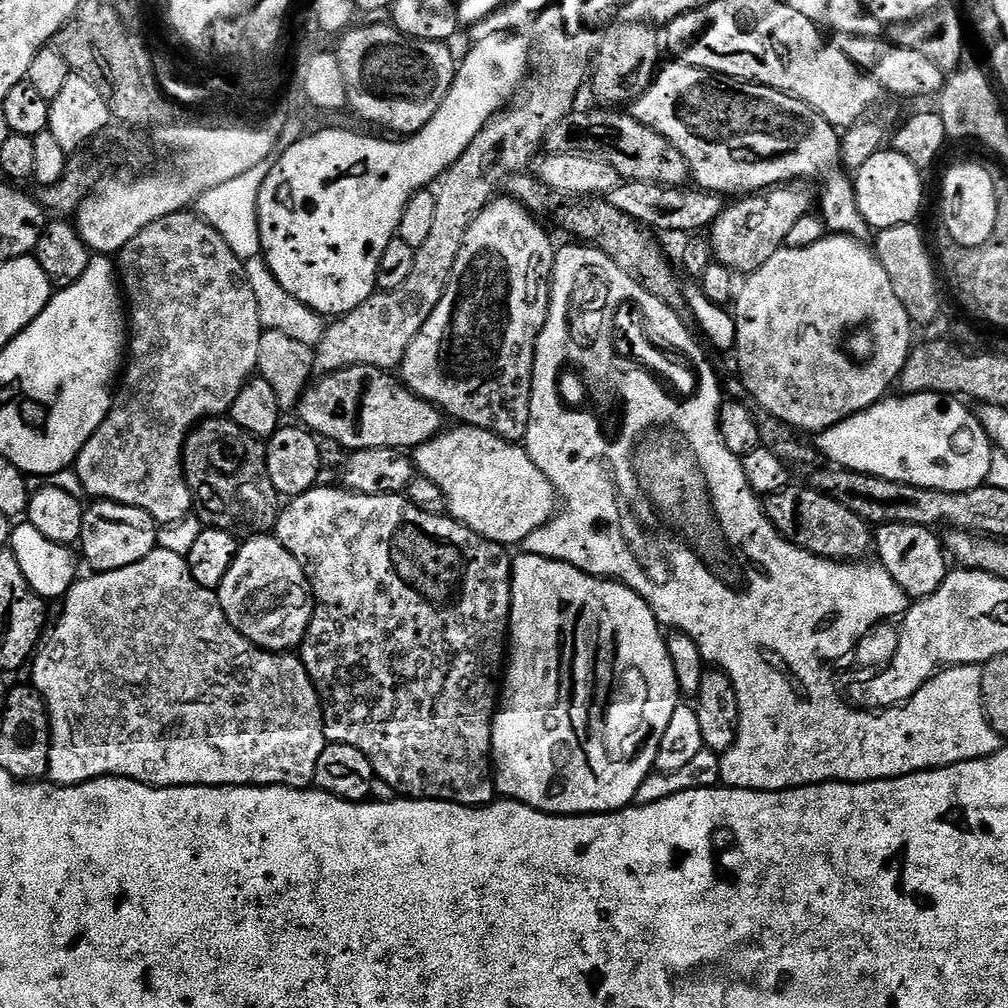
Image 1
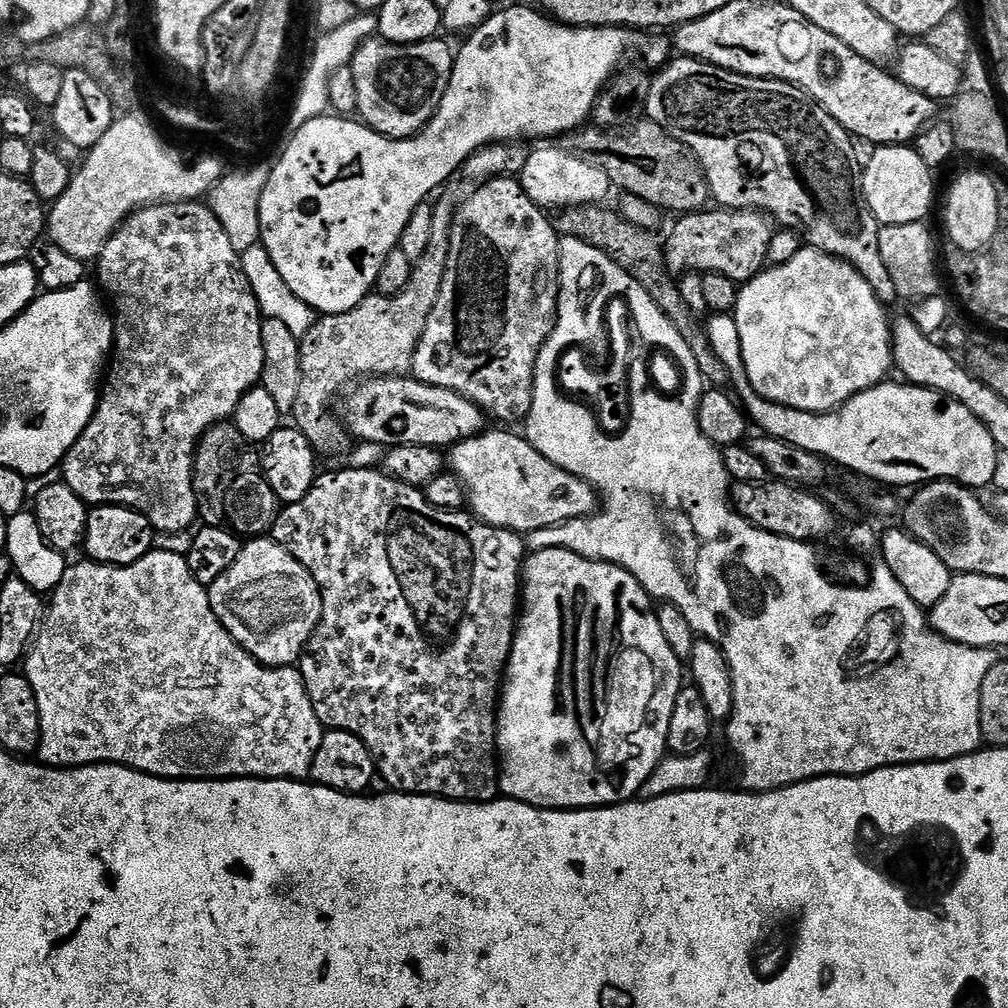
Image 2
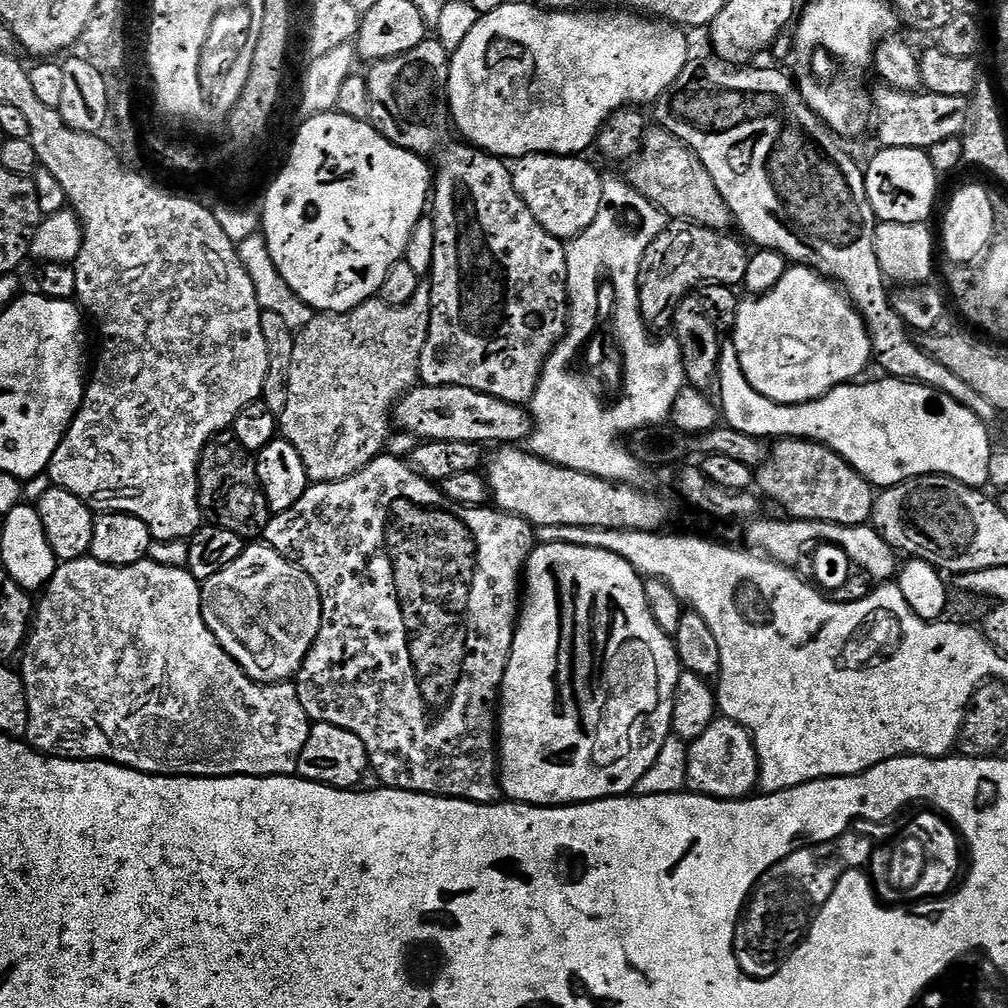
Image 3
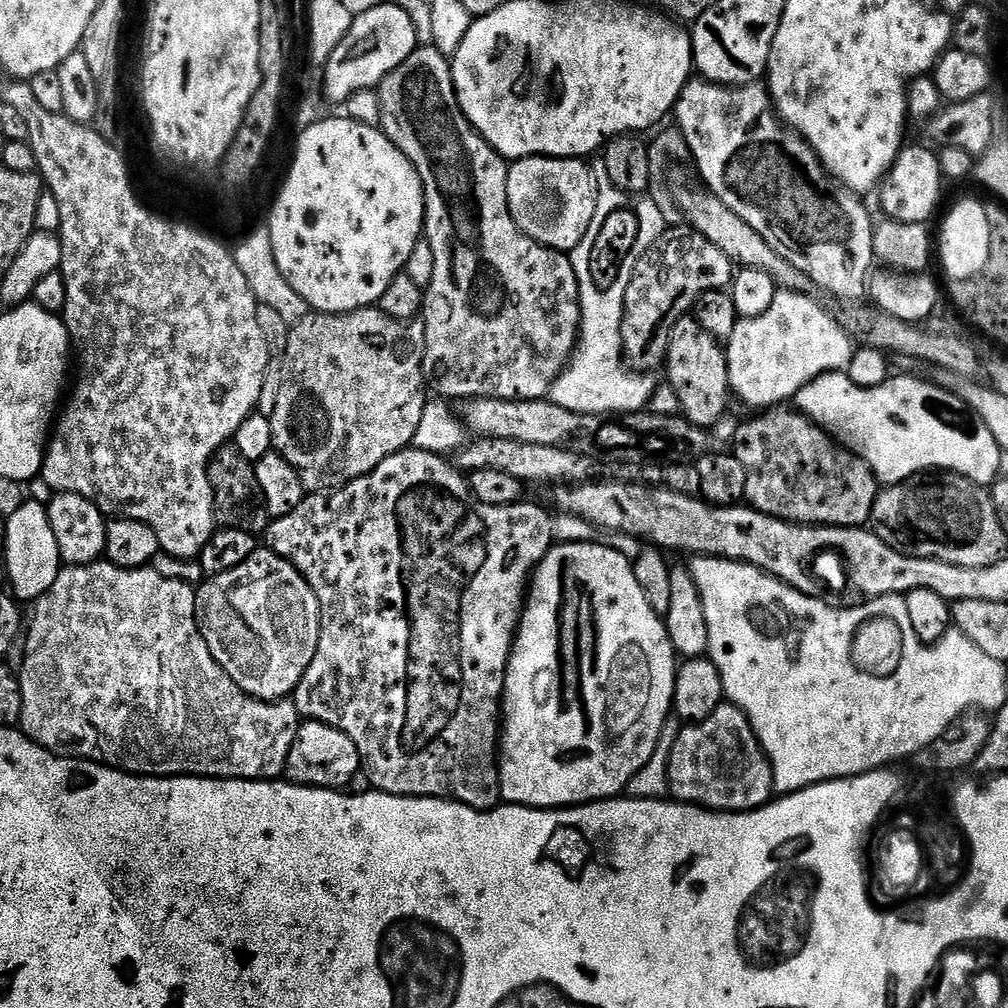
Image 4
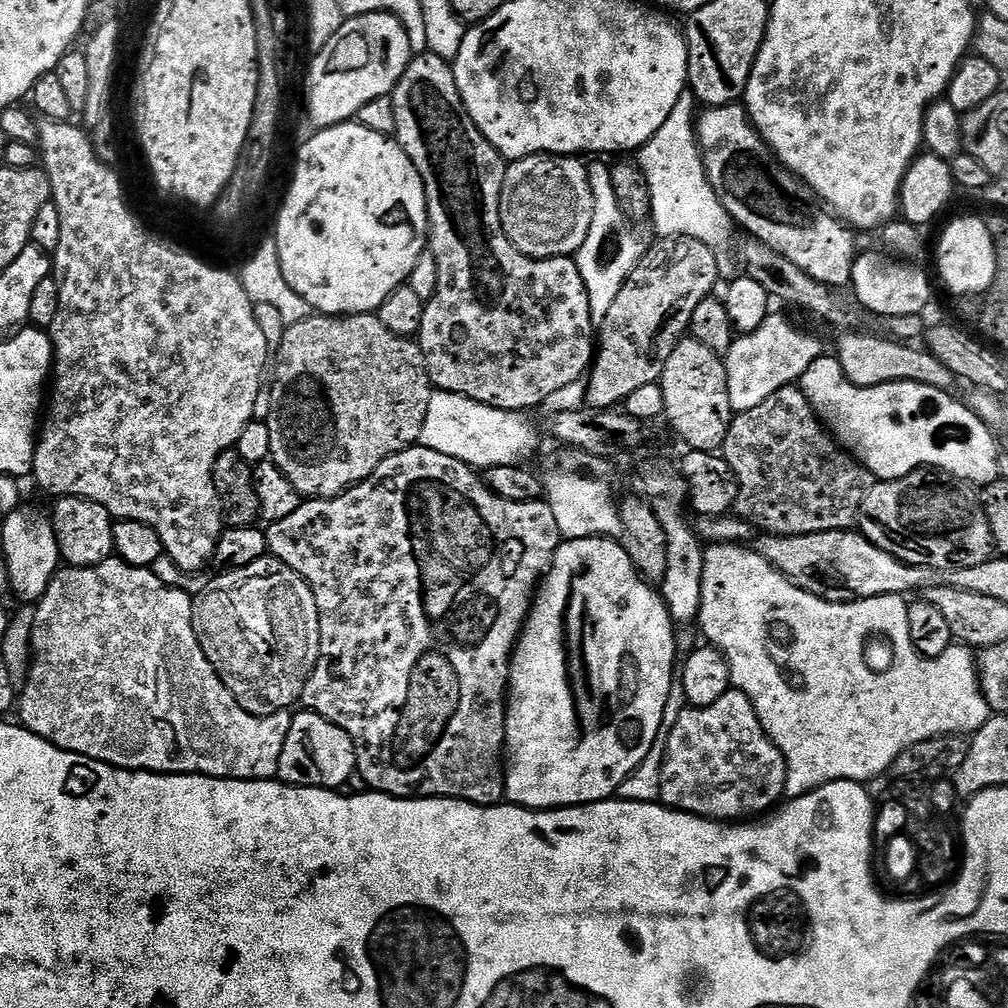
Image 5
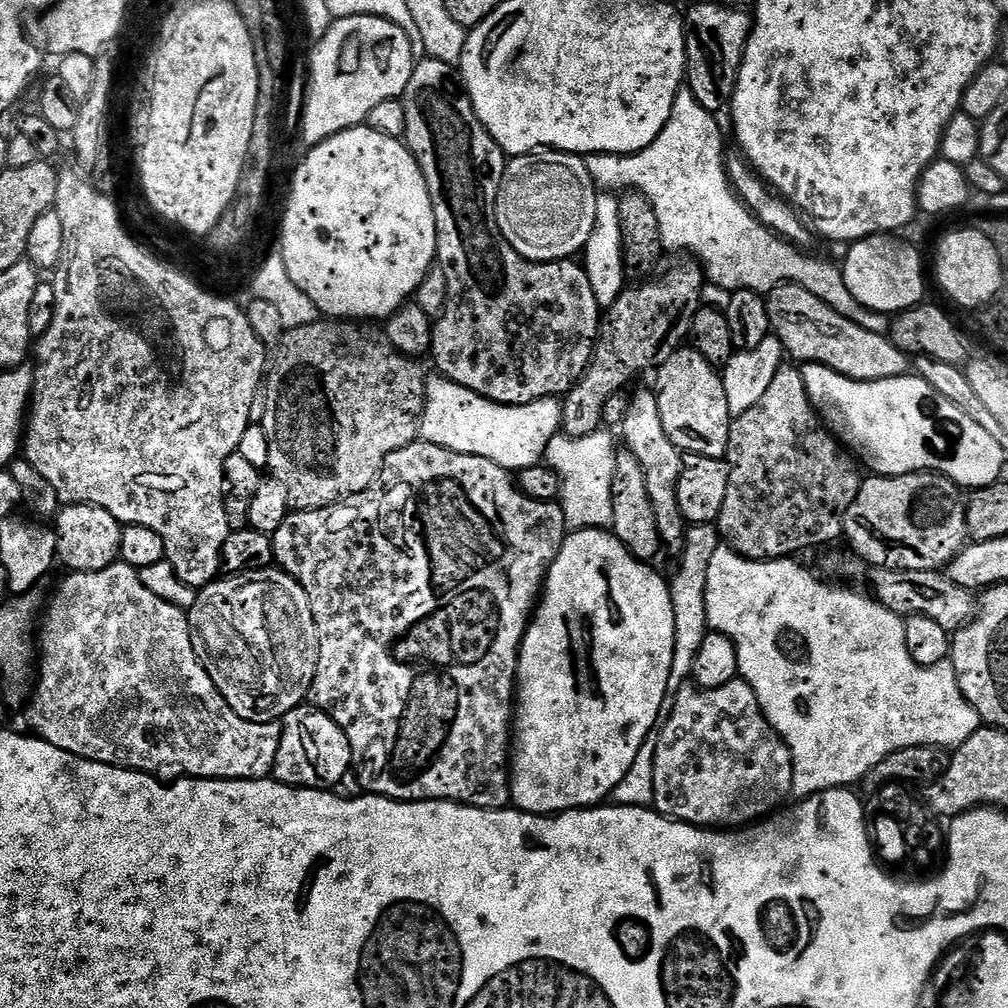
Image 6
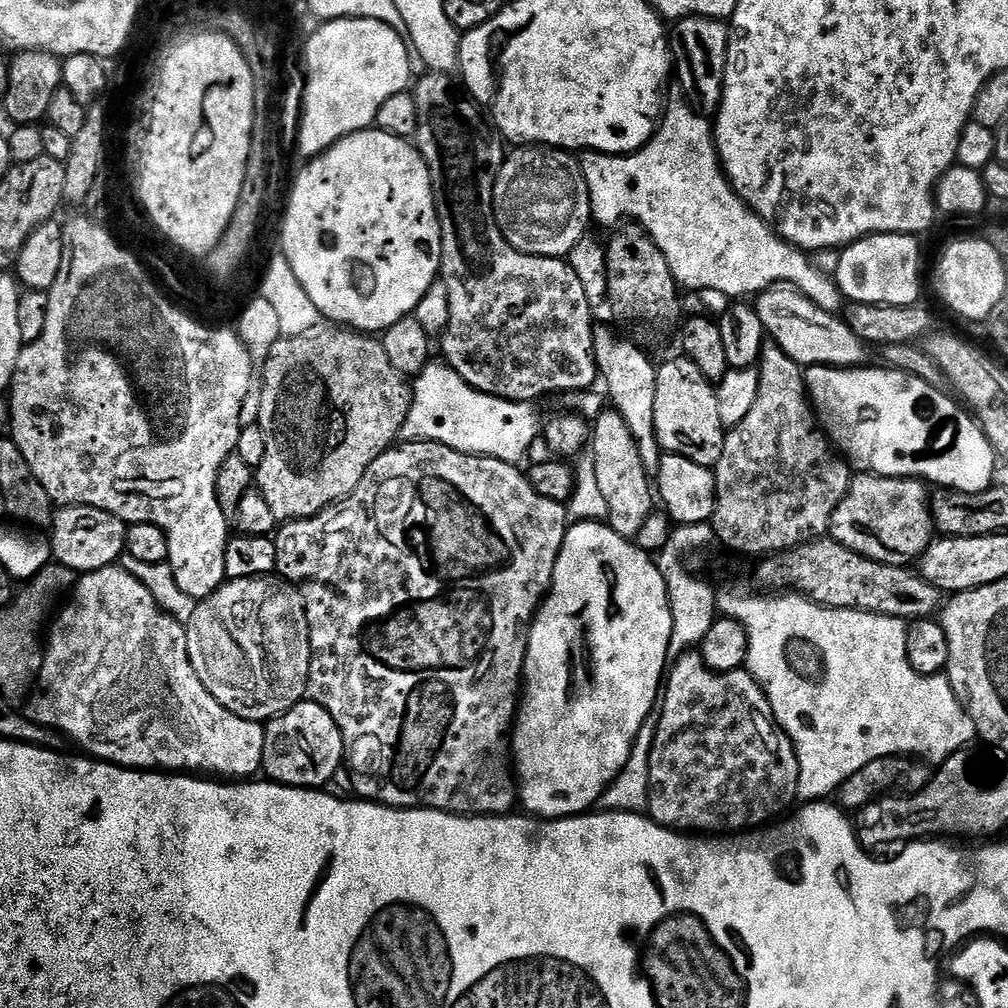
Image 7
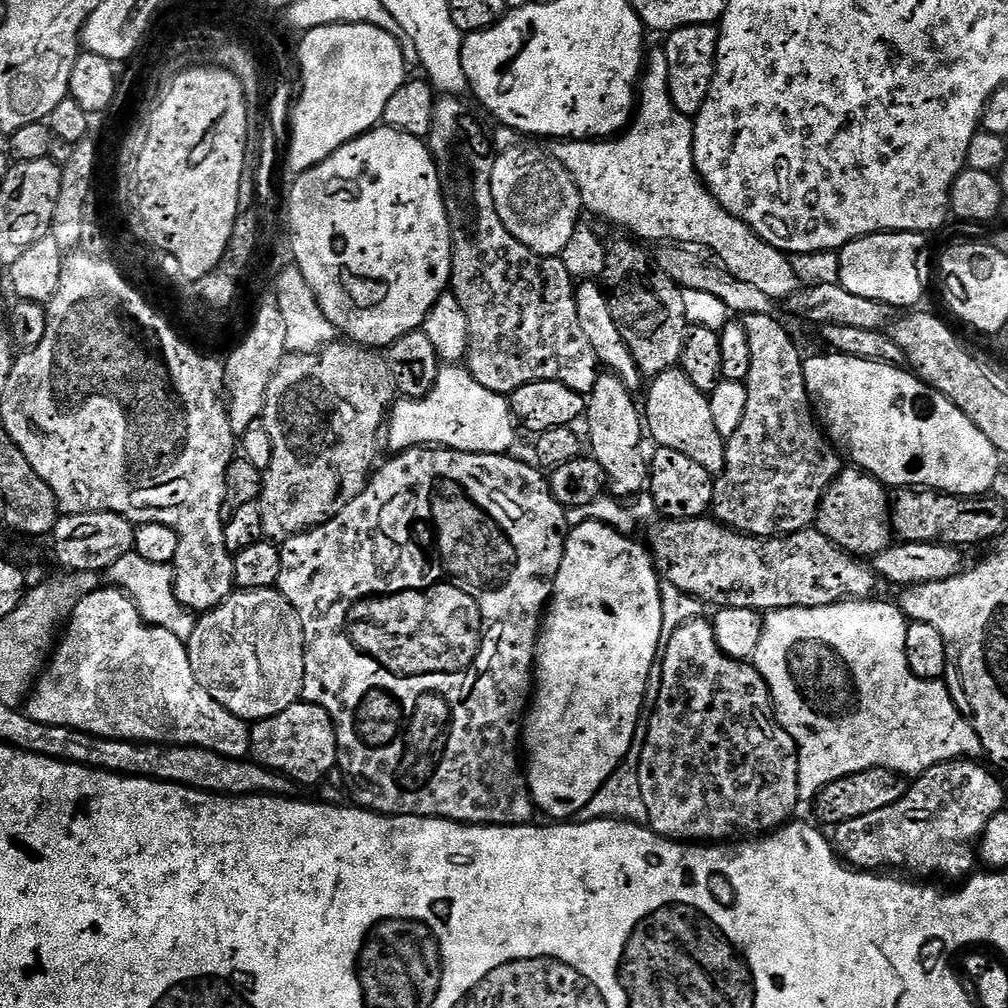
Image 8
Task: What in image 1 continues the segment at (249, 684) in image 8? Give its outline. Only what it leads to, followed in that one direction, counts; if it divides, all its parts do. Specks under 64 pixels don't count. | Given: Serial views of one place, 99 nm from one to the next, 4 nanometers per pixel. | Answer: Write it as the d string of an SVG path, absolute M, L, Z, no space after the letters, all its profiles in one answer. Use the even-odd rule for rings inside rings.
M275 535L254 536L241 543L230 570L226 570L226 578L222 578L218 595L231 624L260 648L266 648L269 652L288 652L303 645L314 611L312 586L303 566L296 561L294 554L290 554L290 550L282 547Z

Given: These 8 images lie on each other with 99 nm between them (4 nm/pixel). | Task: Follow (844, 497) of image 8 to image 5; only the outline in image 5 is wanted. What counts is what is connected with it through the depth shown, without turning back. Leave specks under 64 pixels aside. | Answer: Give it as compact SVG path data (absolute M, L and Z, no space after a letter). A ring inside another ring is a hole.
M917 468L909 476L873 483L866 494L866 502L860 507L858 528L864 537L874 542L874 546L886 550L886 554L894 554L894 558L902 562L913 564L915 568L935 568L945 573L954 568L982 566L994 556L992 531L981 493L967 480L931 468Z

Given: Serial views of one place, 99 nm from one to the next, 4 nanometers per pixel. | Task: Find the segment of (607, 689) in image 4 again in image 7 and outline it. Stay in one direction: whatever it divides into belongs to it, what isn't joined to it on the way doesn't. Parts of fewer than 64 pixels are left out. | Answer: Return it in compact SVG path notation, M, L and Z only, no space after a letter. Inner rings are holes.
M581 520L573 523L569 527L568 533L564 536L562 542L562 550L558 554L558 562L554 566L554 574L552 575L552 587L548 589L541 605L536 610L535 617L532 621L532 627L528 629L528 653L524 659L524 674L522 677L522 699L518 704L518 711L514 721L514 727L510 737L510 752L514 757L514 775L518 785L518 800L522 805L523 811L528 814L535 814L540 818L547 818L550 820L562 820L565 816L578 816L587 813L599 801L600 795L604 793L609 786L616 780L617 774L623 770L628 764L628 759L632 757L632 747L638 738L638 730L642 730L642 722L646 722L646 718L653 715L654 709L657 707L658 701L662 696L662 685L666 680L666 669L669 667L670 659L668 657L668 647L670 646L670 638L672 632L672 616L671 606L668 601L666 582L659 572L659 566L655 559L647 556L642 549L636 545L629 537L619 536L613 528L608 527L607 523L597 522L594 520Z

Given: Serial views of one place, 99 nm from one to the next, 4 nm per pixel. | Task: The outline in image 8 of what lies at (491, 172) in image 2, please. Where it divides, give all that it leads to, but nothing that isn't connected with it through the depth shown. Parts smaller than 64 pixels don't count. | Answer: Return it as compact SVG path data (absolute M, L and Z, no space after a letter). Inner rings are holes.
M337 342L316 352L285 354L278 370L274 370L274 378L270 378L262 417L270 442L274 442L274 458L262 474L264 485L258 501L262 530L269 541L283 542L316 528L362 495L377 463L378 430L385 427L397 396L387 359L362 344Z

